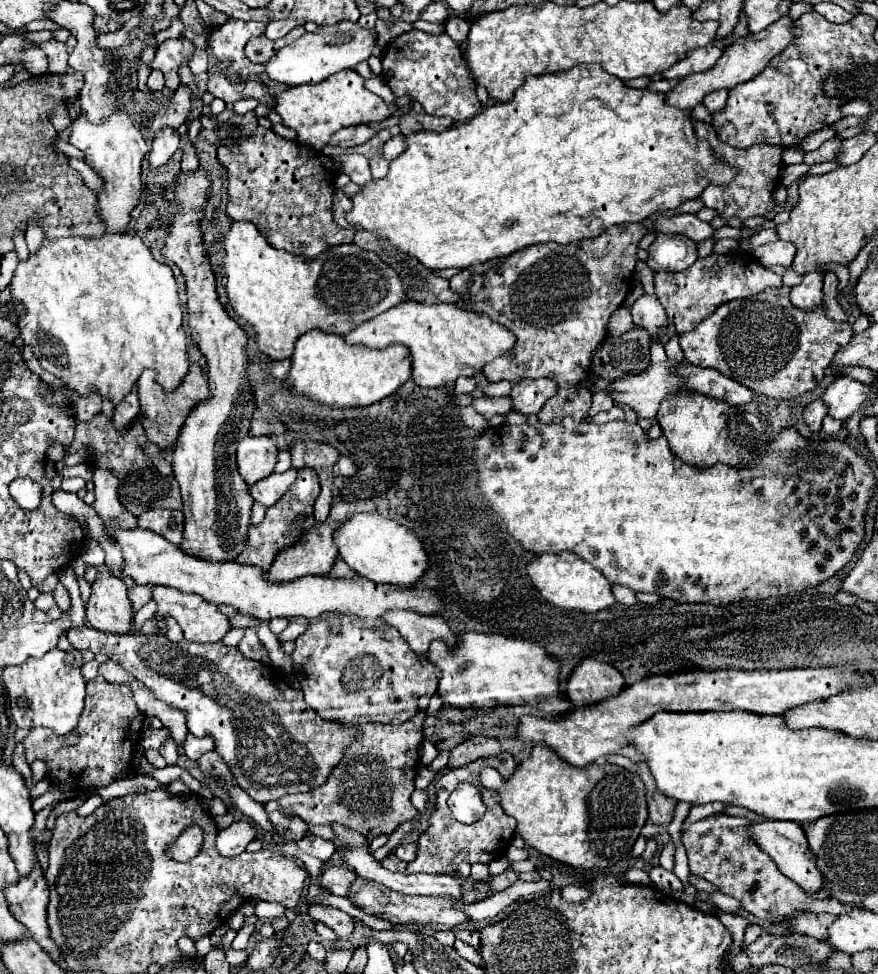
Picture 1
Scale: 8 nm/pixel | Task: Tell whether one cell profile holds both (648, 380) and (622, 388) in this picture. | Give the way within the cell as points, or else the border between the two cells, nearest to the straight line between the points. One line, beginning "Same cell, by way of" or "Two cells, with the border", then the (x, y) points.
Same cell, by way of (635, 385)

